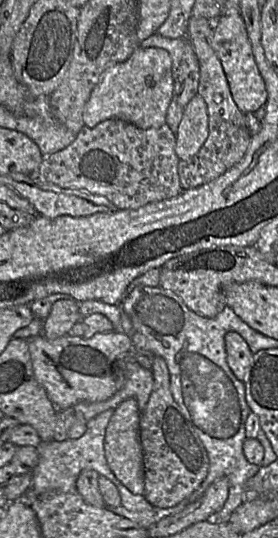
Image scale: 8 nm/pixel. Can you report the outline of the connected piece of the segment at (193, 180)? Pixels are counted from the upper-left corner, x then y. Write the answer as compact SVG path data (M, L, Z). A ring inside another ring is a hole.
M190 17L187 39L192 44L199 63L200 77L197 95L201 96L207 105L209 134L195 156L179 162L178 174L183 190L202 186L226 173L244 157L252 141L245 114L238 108L232 97L221 62L214 51L213 36L213 20Z

